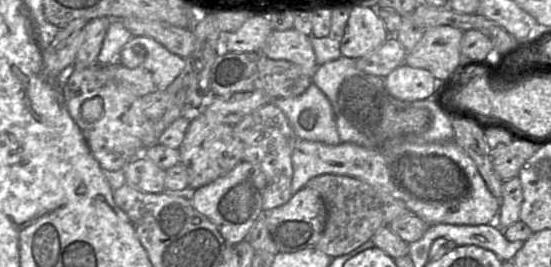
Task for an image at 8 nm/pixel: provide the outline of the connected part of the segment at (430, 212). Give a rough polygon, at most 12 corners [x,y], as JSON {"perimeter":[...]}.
{"perimeter":[[298,139],[292,195],[317,176],[352,177],[428,225],[497,218],[454,141],[378,148]]}

